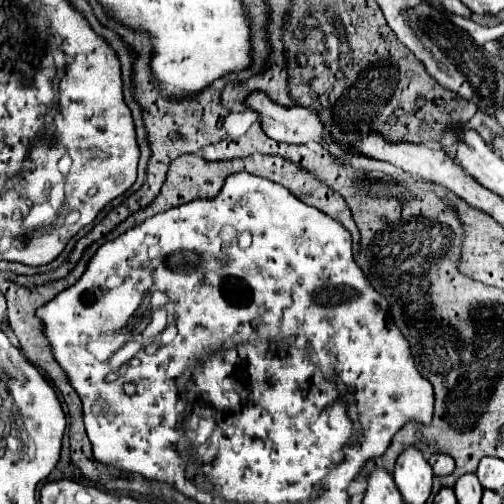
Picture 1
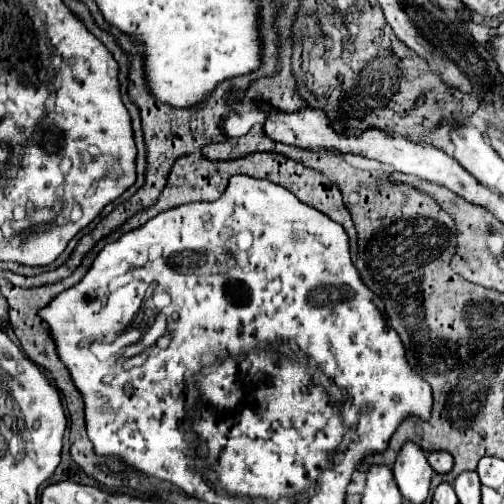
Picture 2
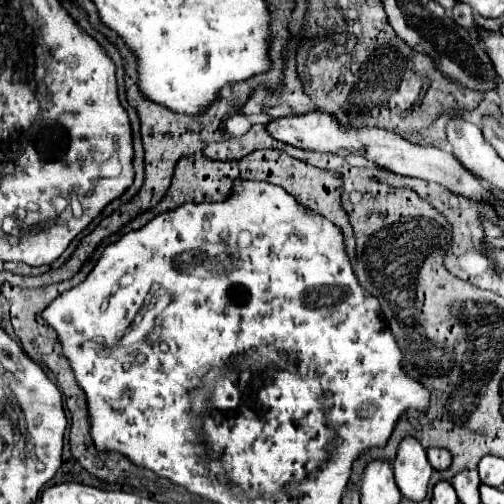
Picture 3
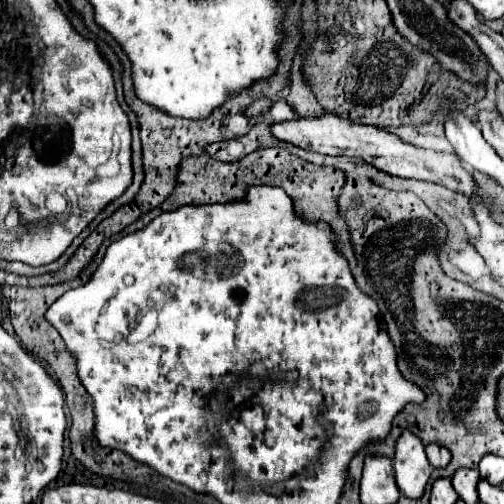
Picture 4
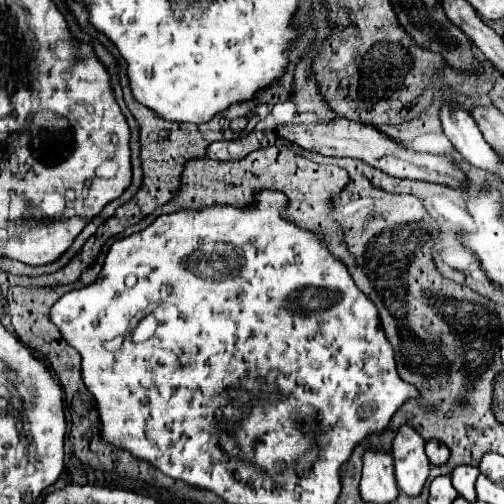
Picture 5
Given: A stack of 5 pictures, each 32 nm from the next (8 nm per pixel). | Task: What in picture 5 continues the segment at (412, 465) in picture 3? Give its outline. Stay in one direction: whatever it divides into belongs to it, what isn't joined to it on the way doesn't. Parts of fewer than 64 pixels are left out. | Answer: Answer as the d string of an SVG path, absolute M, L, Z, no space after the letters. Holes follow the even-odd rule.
M408 424L400 428L394 440L392 458L398 488L408 496L420 496L430 474L430 462L424 452L422 436L418 432L412 432Z

